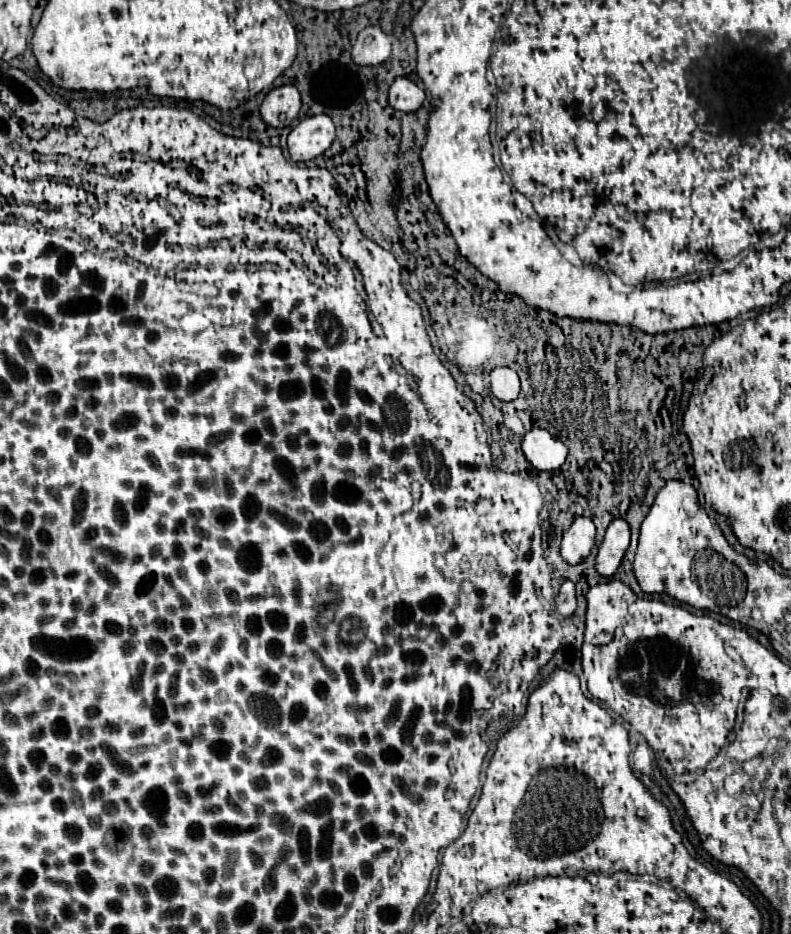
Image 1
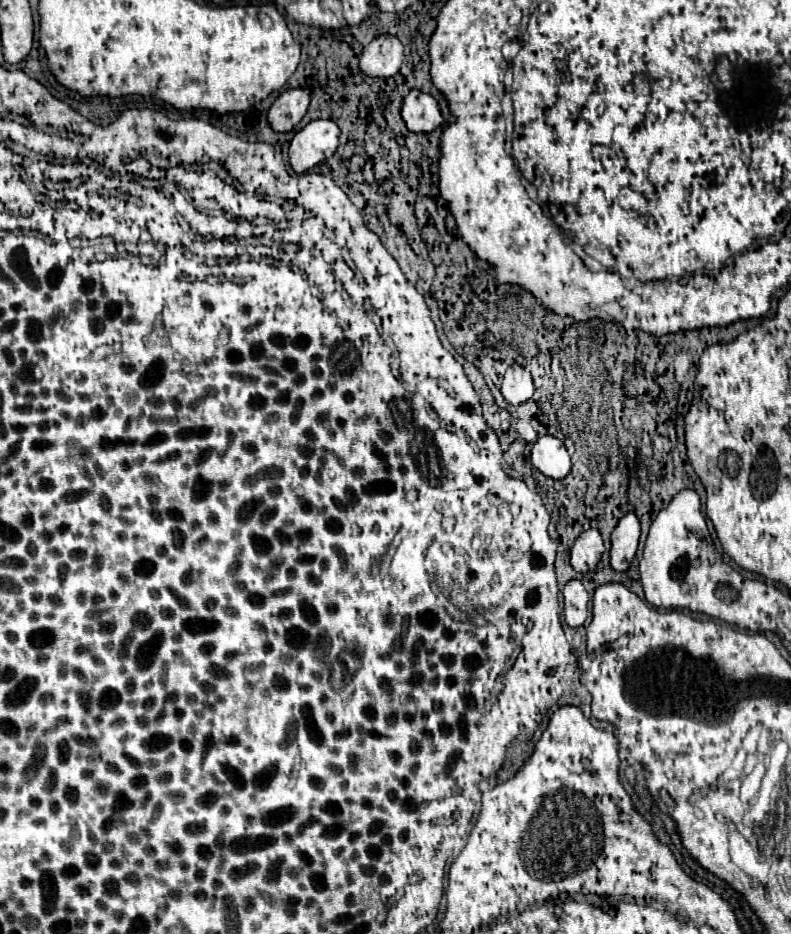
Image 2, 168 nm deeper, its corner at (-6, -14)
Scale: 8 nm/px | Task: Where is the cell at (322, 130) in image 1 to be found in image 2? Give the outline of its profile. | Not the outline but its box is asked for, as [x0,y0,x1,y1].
[289,120,339,174]

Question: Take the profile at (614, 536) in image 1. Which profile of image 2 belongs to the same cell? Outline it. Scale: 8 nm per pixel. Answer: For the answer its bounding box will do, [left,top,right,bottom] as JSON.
[611,512,639,572]

